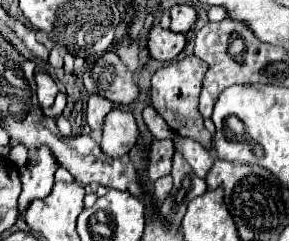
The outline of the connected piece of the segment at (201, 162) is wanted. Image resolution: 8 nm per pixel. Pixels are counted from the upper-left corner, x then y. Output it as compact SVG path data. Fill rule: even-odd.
M174 134L172 138L174 138L176 150L182 148L184 160L192 166L192 170L194 170L200 178L206 178L208 170L210 170L212 164L214 164L214 158L208 154L208 150L204 150L198 142L194 142L194 140L190 140L190 138L184 138L184 136Z

